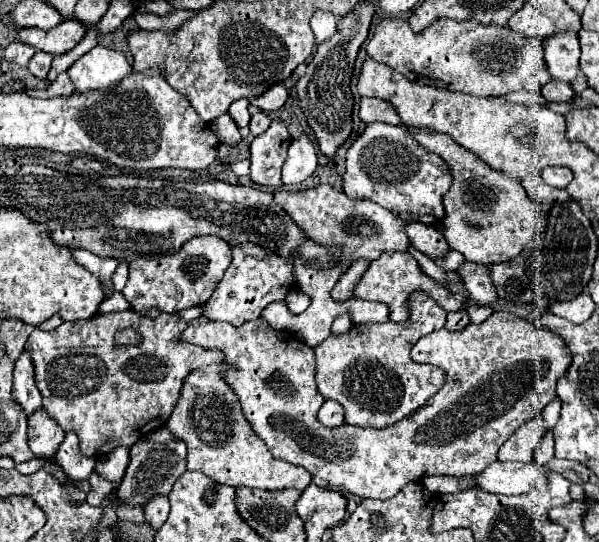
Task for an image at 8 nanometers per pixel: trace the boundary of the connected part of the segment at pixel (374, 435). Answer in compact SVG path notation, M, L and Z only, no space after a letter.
M494 312L482 324L468 324L456 332L442 328L422 336L412 346L414 362L436 364L448 374L446 384L428 400L426 406L382 430L350 424L326 428L316 420L316 412L325 399L314 382L314 350L302 340L296 340L290 332L274 330L264 318L258 318L242 326L232 326L226 322L194 324L182 332L182 340L202 348L218 350L226 356L226 360L222 360L222 366L226 368L222 378L238 396L246 420L250 422L252 430L266 442L274 458L302 466L312 476L322 478L334 488L344 488L360 498L378 500L396 496L404 484L424 476L470 476L482 472L482 468L498 460L498 448L522 426L522 422L544 412L544 406L556 396L558 378L562 378L572 364L572 354L566 348L562 336L550 332L548 328L538 328L538 324L522 320L510 312Z

